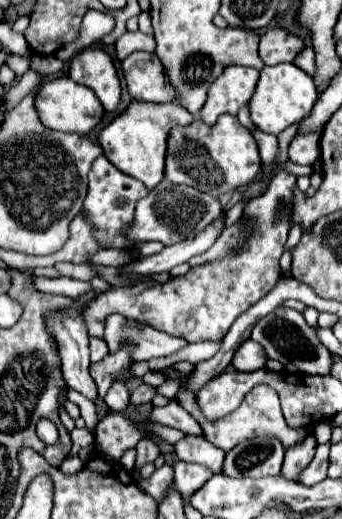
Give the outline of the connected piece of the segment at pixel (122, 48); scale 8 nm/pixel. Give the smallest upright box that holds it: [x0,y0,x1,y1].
[116,31,156,59]

